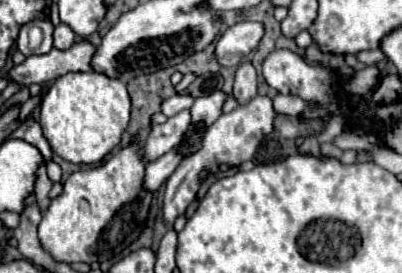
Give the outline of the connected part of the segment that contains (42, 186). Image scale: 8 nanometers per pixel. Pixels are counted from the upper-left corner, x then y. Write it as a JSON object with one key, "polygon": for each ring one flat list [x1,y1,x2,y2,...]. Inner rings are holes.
{"polygon":[[40,163,38,169,36,169,36,181,34,181,34,193,36,193,36,199,38,199,38,205,42,211,46,211,46,205,50,203,48,199,48,191,52,187,52,181,48,179,46,175,46,163]]}

